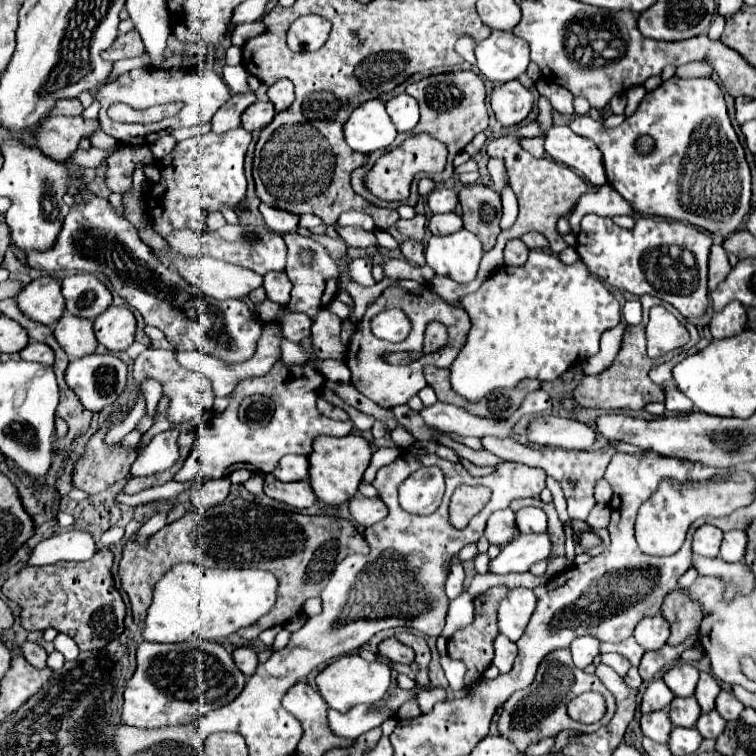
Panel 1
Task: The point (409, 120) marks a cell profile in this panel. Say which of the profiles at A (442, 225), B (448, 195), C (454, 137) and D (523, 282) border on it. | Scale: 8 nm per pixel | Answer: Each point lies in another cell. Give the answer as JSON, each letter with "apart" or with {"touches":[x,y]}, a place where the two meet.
{"A":"apart","B":"apart","C":{"touches":[417,106]},"D":"apart"}

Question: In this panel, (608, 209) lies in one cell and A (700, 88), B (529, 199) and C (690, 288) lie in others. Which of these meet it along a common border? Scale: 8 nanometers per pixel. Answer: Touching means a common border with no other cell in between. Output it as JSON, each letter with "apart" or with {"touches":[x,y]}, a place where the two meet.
{"A":{"touches":[623,197]},"B":{"touches":[580,198]},"C":{"touches":[590,213]}}

